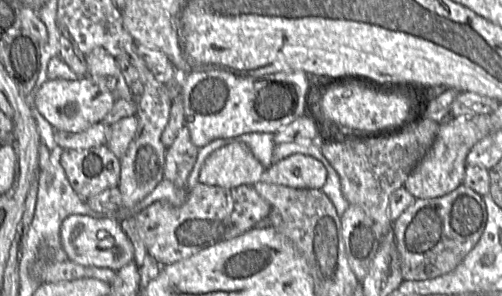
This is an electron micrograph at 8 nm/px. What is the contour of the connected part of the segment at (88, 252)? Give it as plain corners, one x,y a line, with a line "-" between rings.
70,215
62,222
60,239
68,260
80,265
110,268
117,271
135,259
134,246
122,230
120,221
115,218

